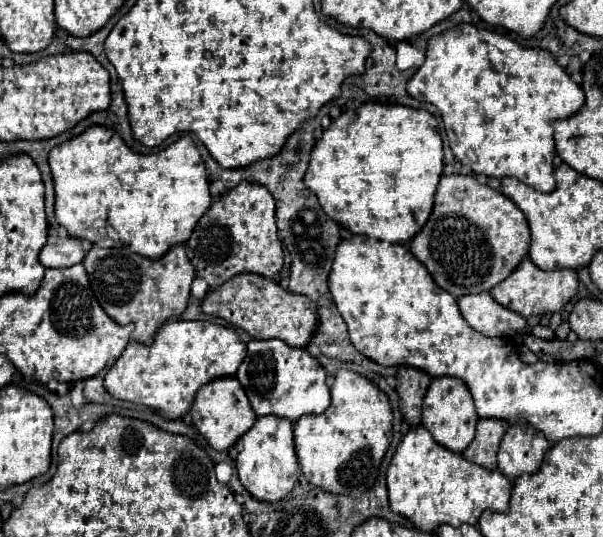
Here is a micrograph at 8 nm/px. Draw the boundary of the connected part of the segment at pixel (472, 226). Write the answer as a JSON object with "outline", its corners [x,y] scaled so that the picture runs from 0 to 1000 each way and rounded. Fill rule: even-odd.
{"outline":[[[736,326],[710,415],[680,449],[687,479],[750,553],[809,546],[876,479],[879,426],[869,397],[833,359],[783,326]],[[733,430],[733,475],[730,475]]]}

